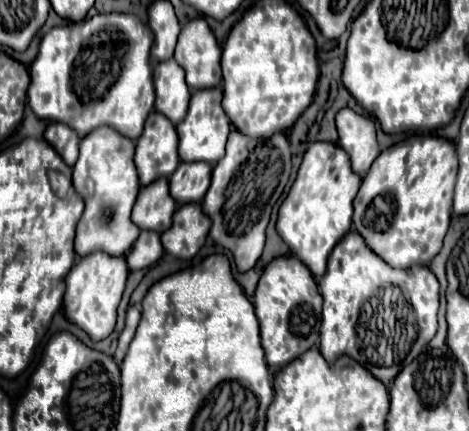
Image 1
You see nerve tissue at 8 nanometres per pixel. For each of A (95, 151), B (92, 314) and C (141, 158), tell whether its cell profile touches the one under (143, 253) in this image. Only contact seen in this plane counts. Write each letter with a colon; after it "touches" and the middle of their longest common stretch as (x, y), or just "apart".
A: touches (133, 242)
B: touches (126, 263)
C: apart

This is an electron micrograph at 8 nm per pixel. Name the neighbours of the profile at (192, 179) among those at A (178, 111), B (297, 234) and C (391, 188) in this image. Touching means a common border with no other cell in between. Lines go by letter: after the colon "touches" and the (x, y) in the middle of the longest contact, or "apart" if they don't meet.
A: apart
B: apart
C: apart

